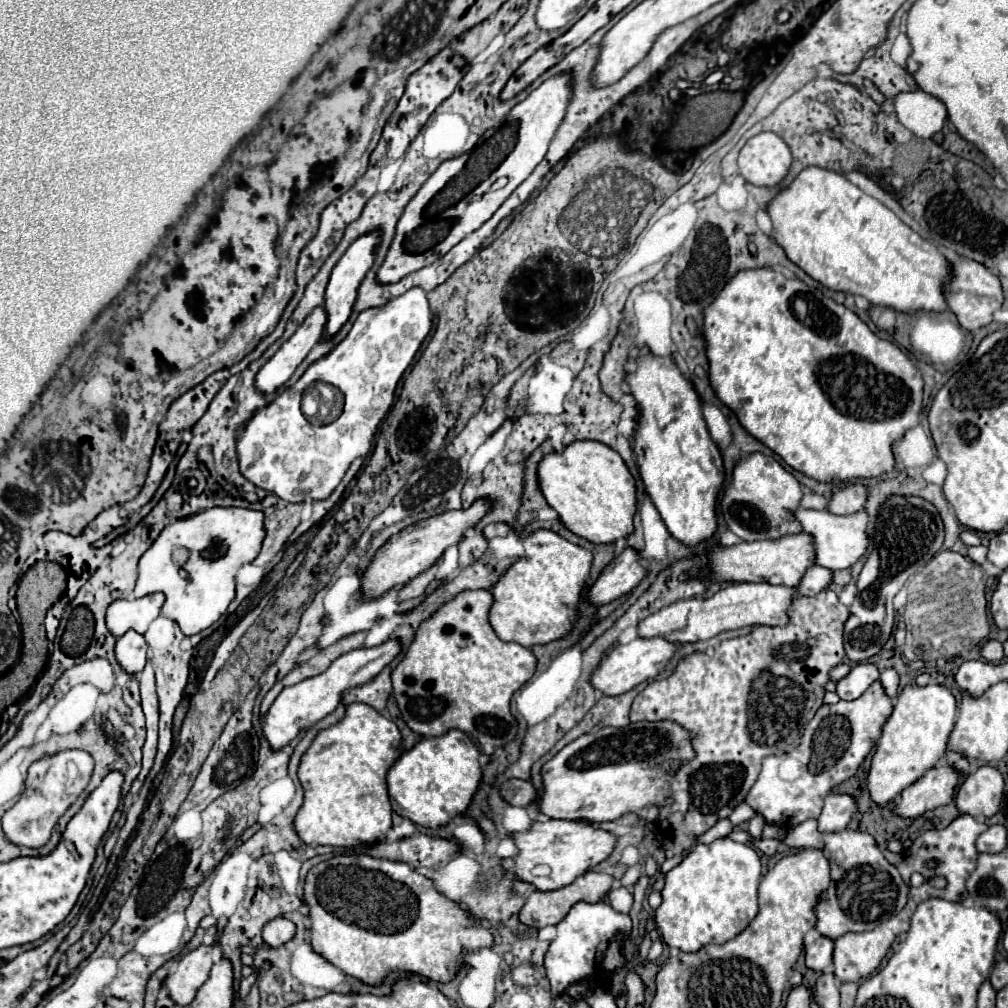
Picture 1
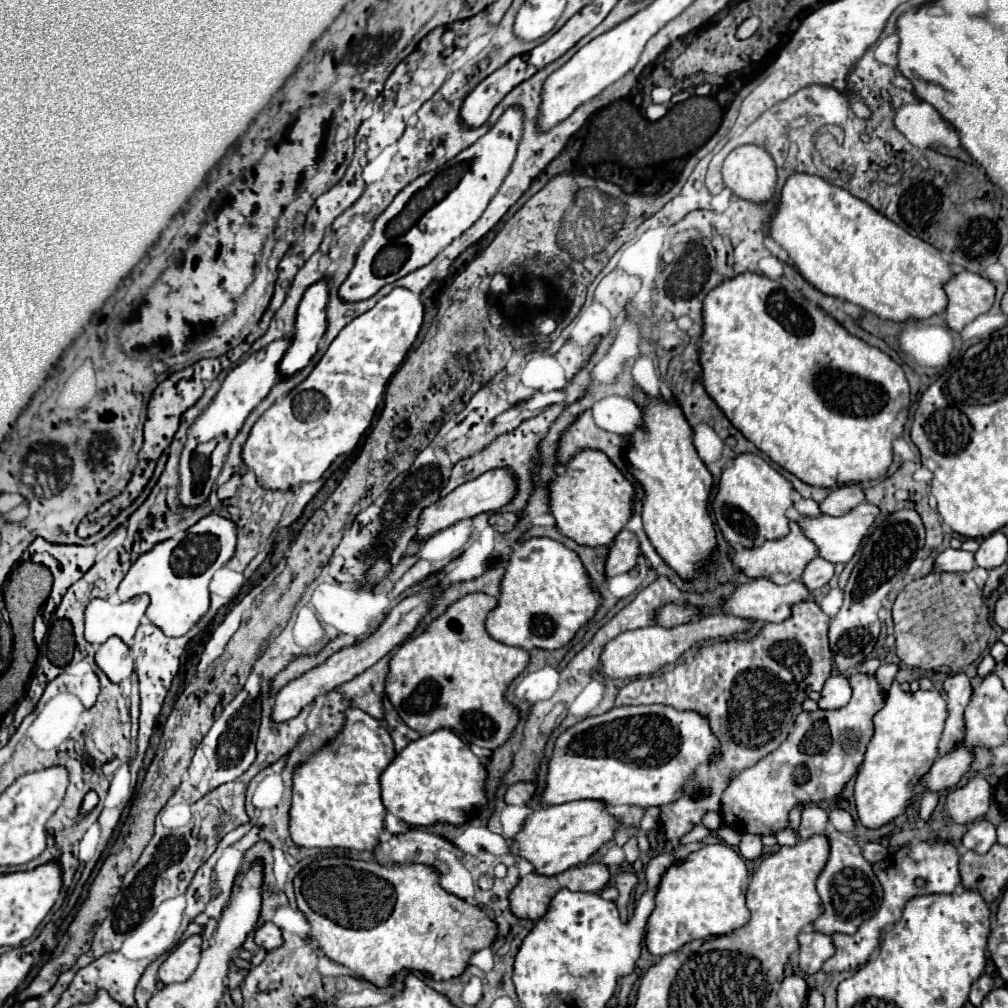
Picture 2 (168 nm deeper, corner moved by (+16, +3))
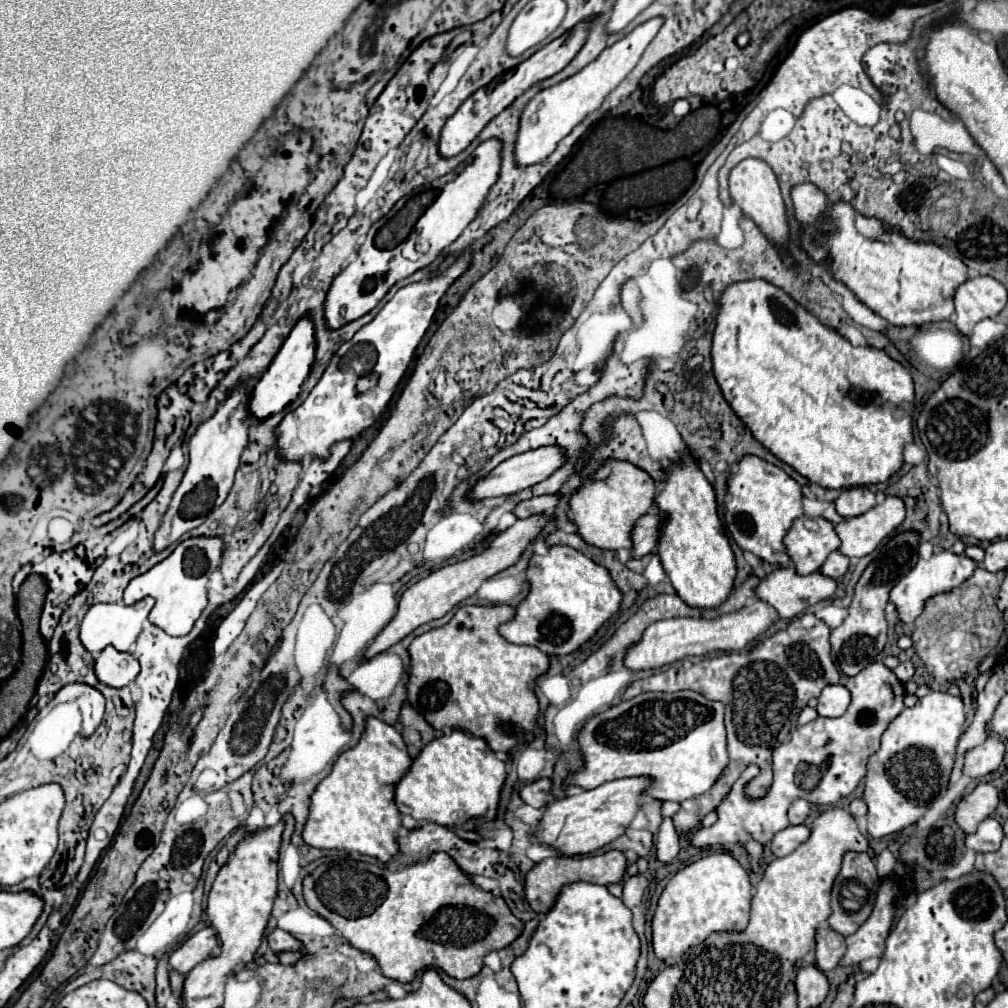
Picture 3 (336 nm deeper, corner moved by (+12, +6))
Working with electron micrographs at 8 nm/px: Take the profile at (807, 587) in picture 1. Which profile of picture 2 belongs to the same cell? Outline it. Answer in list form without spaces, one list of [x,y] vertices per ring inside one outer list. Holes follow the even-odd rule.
[[[814,558],[808,562],[800,582],[812,592],[816,588],[822,588],[824,584],[828,584],[828,580],[834,576],[834,566],[822,558]]]

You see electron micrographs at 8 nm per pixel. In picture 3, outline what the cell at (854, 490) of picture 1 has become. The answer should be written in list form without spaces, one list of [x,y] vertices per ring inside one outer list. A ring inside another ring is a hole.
[[[852,487],[842,491],[842,495],[834,501],[834,505],[842,517],[850,519],[872,509],[876,505],[876,497],[868,487]]]

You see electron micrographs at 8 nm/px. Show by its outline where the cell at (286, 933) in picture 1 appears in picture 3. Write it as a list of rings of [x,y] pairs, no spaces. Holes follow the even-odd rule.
[[[274,929],[270,935],[268,935],[268,943],[270,943],[270,949],[278,955],[282,951],[298,951],[302,949],[302,943],[292,937],[290,933],[282,931],[282,929]]]

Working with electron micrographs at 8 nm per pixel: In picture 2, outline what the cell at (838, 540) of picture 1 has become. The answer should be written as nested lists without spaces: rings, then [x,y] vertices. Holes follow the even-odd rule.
[[[862,502],[858,504],[856,508],[852,508],[850,512],[846,512],[844,516],[826,516],[826,514],[820,514],[820,516],[804,516],[804,518],[798,518],[798,524],[802,528],[802,532],[814,542],[814,546],[818,548],[818,556],[836,564],[836,562],[842,562],[846,564],[854,552],[858,550],[862,538],[866,536],[868,528],[872,526],[874,518],[878,514],[878,508],[868,504],[868,502]]]

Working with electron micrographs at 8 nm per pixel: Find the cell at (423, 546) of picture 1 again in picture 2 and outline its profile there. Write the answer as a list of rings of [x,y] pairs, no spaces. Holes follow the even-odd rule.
[[[498,468],[498,470],[490,470],[474,480],[464,482],[462,486],[458,486],[454,492],[450,492],[448,496],[440,498],[436,504],[428,506],[422,510],[418,526],[416,526],[416,534],[414,540],[416,542],[424,542],[430,536],[446,530],[448,526],[464,520],[464,518],[474,518],[482,512],[496,512],[500,510],[504,504],[508,504],[512,500],[512,496],[516,494],[516,484],[512,480],[512,474],[508,472],[508,468]]]

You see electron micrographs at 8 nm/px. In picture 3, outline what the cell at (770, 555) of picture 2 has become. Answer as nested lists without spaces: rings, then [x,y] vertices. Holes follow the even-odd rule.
[[[798,517],[784,537],[788,555],[792,557],[792,563],[796,565],[800,575],[818,571],[824,565],[826,557],[840,547],[840,539],[830,521],[826,521],[822,517],[814,517],[814,521],[820,525],[820,529],[810,531],[804,527],[806,519],[808,517]]]

